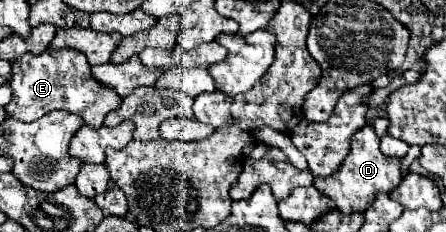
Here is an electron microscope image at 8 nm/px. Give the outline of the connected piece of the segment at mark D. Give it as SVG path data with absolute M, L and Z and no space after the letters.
M365 125L359 133L355 133L353 143L351 143L351 153L347 155L345 163L339 167L339 171L335 171L333 175L321 179L315 179L315 189L319 189L319 193L331 197L337 205L337 211L343 215L349 213L359 213L363 211L363 207L367 207L373 199L375 193L391 193L399 183L401 183L401 163L397 159L389 159L381 153L379 149L379 137L375 135L371 125Z

